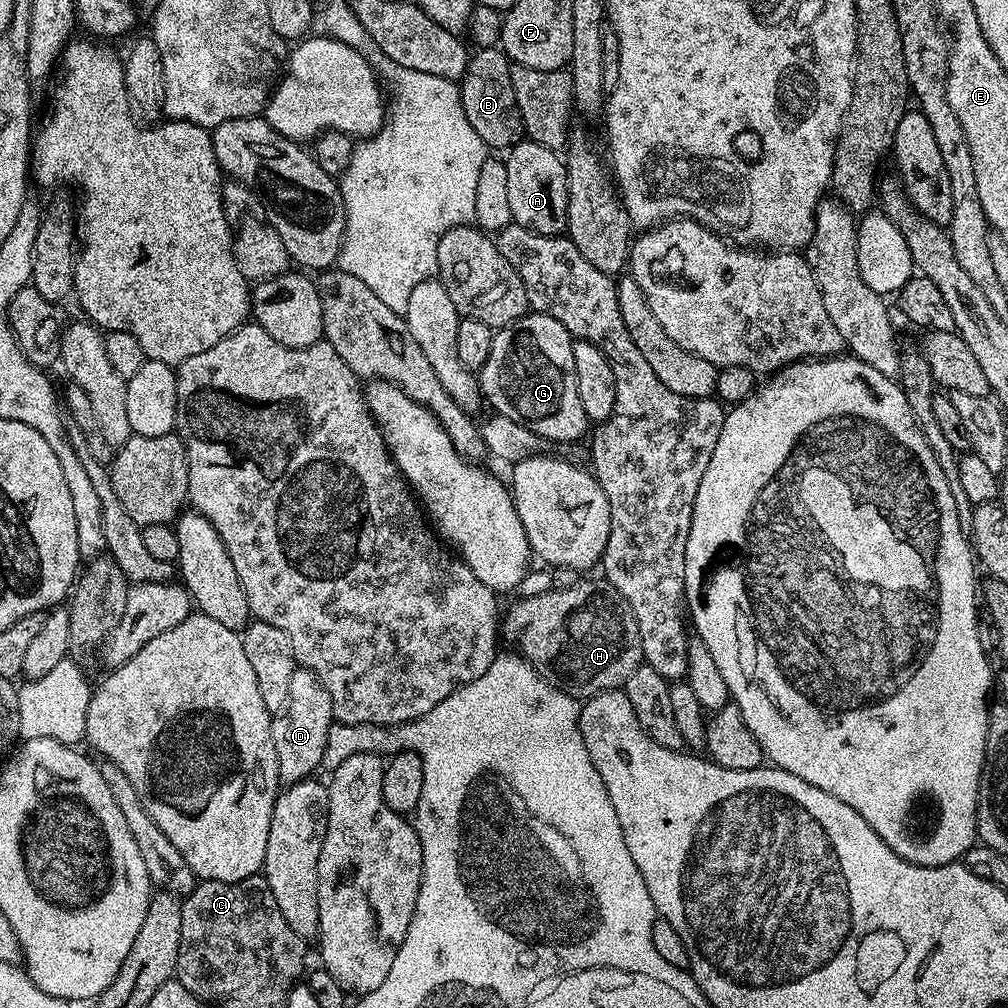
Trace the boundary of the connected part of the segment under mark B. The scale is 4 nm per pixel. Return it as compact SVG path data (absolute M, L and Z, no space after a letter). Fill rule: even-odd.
M499 47L476 48L468 57L464 75L458 81L462 110L466 110L466 119L474 126L474 134L482 138L485 149L501 148L507 150L513 144L520 143L524 136L524 123L514 98L512 85L513 65L506 53Z

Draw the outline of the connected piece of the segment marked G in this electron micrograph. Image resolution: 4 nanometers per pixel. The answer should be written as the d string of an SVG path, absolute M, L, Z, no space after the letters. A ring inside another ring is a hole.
M529 311L522 318L518 318L512 324L507 324L505 328L499 329L492 337L492 345L490 346L490 358L486 358L486 362L478 369L478 379L480 381L480 390L485 401L492 403L491 411L493 413L505 416L506 418L514 418L522 426L526 426L530 430L534 430L534 434L541 436L545 442L555 442L560 436L568 436L573 442L580 442L589 435L590 421L586 410L582 410L582 401L578 398L578 382L574 378L574 350L572 345L574 338L566 330L566 326L562 326L562 322L558 322L558 318L550 318L541 312Z

